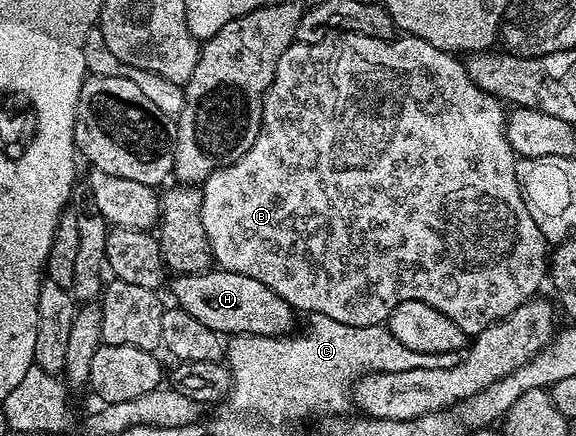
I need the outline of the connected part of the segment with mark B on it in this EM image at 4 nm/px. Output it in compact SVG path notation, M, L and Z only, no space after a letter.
M340 33L336 35L325 35L321 42L314 45L291 44L287 51L277 60L275 75L271 87L265 92L265 102L263 103L263 119L259 127L259 135L255 135L255 143L243 159L231 163L225 169L216 169L211 176L200 186L203 195L203 231L207 231L209 246L213 252L213 260L222 269L230 269L239 275L251 275L251 279L259 279L275 295L279 295L286 303L302 314L308 315L318 313L327 315L327 319L335 319L335 323L347 323L351 327L367 327L368 325L380 325L388 322L389 314L399 303L408 301L418 301L427 303L435 307L435 311L441 311L456 323L466 335L476 335L482 333L487 325L493 325L497 321L504 321L507 315L511 315L525 301L532 301L538 296L537 288L541 285L541 280L547 277L547 242L545 236L535 227L535 219L531 219L531 211L527 211L525 200L521 194L521 188L515 175L515 167L518 158L513 152L511 143L505 134L505 119L507 116L502 102L493 97L487 91L483 91L471 79L471 75L465 70L464 64L454 54L445 53L439 47L427 43L418 37L408 35L398 36L396 39L385 40L383 38L371 38L367 35Z

